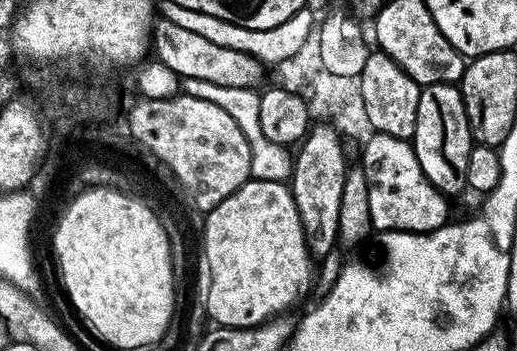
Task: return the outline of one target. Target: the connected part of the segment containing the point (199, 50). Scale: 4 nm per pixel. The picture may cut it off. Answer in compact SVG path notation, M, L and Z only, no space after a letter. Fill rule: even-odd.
M160 17L152 25L149 46L154 57L165 67L171 68L180 80L207 80L226 88L255 90L265 70L264 63L253 56L237 52L235 48L221 48L221 44L204 40L200 34L188 32L186 28L180 28L178 24L173 24L173 20L164 17Z

